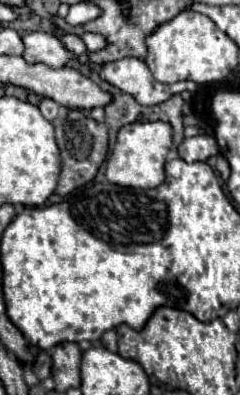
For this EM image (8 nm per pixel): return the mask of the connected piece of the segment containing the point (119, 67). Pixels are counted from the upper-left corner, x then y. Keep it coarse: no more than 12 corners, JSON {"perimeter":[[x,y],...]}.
{"perimeter":[[134,57],[106,63],[100,79],[132,95],[158,105],[190,89],[188,81],[158,83]]}

